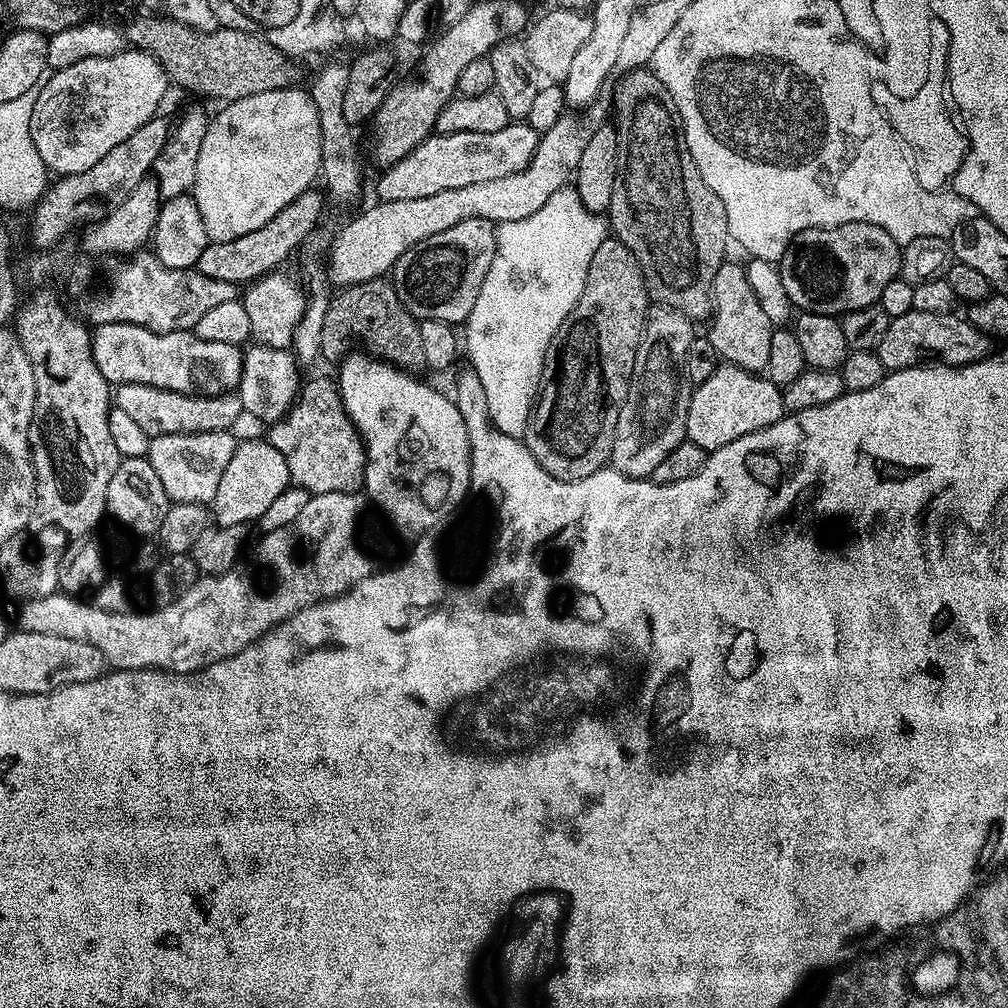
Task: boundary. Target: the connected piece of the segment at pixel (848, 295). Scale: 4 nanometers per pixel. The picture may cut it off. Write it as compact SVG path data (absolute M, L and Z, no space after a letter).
M845 220L833 228L801 228L800 233L788 241L778 260L782 286L786 286L793 309L839 318L846 312L879 304L882 290L899 277L901 251L897 237L878 226L870 226L865 220Z

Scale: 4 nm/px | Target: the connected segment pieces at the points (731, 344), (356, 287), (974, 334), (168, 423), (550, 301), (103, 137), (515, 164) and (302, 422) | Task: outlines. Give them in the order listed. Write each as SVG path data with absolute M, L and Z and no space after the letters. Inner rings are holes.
M726 262L722 266L718 266L718 272L714 274L712 283L712 314L708 326L709 328L706 329L708 341L714 346L716 355L721 361L736 364L748 372L757 374L763 373L767 369L770 362L770 338L774 325L770 322L770 318L766 318L766 313L762 311L762 305L759 304L754 290L750 290L750 282L741 265Z
M381 278L370 282L362 282L361 284L349 284L341 287L337 292L340 293L329 299L326 319L322 321L320 356L323 359L339 362L353 351L354 346L359 346L365 353L386 360L390 364L395 364L398 368L420 370L416 368L423 369L425 367L420 325L416 317L411 316L406 310L406 306L402 306L402 302L398 302L398 296L387 279Z
M910 311L901 316L891 317L886 332L875 346L876 357L888 372L925 366L960 368L964 364L984 359L990 352L989 336L977 330L963 315L956 315L952 312L926 314Z
M121 384L115 389L114 396L118 399L118 407L135 422L148 437L165 436L166 434L202 434L203 432L227 432L244 407L239 395L223 396L187 396L174 390L162 390L158 386L145 384Z
M565 186L560 188L556 193L552 194L550 198L546 200L546 204L542 206L534 214L530 214L528 218L522 218L521 220L514 220L512 222L506 222L505 224L495 225L496 230L496 253L494 254L492 261L490 262L490 268L486 270L486 278L482 282L482 290L478 290L478 302L474 302L474 310L470 310L466 323L462 328L462 340L468 343L468 360L467 363L470 365L473 372L475 372L477 378L481 382L481 388L485 391L485 404L488 407L488 416L492 420L492 424L498 430L502 430L502 434L510 434L511 436L523 437L524 431L528 429L528 416L532 413L532 406L536 399L536 394L540 386L540 372L544 369L544 355L548 353L548 341L554 338L554 334L558 330L558 326L562 326L562 322L568 317L568 311L575 306L578 302L578 298L582 294L582 286L586 282L586 274L590 270L590 258L594 258L594 250L598 250L598 246L602 246L602 242L606 238L606 220L603 215L594 213L583 205L582 201L578 198L575 187Z
M125 50L106 58L86 58L82 62L74 62L74 66L55 69L51 75L43 81L44 89L42 84L37 91L34 114L30 114L30 138L34 138L34 146L38 146L38 154L42 154L42 162L48 167L49 173L60 176L73 176L82 170L90 170L90 166L94 166L94 162L98 162L112 147L118 146L118 142L130 138L130 134L134 134L134 130L138 130L138 126L142 126L151 116L157 115L161 111L160 103L163 102L168 88L170 89L170 81L167 74L164 73L164 67L148 52L139 50Z
M509 122L502 130L494 130L494 134L474 134L459 132L458 134L433 134L425 138L410 154L392 167L385 168L379 174L376 192L381 201L402 200L404 198L430 198L430 194L438 194L442 190L455 190L457 186L471 186L474 182L490 182L494 178L507 178L510 174L518 174L528 165L539 144L541 133L535 132L526 122Z
M316 376L303 381L298 399L282 417L267 429L269 444L286 458L288 479L305 488L305 493L321 496L331 492L360 492L364 487L364 442L340 401L335 379Z

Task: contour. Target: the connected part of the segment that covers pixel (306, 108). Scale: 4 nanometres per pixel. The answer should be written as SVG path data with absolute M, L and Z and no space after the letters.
M289 86L266 90L262 94L250 94L246 98L238 98L225 103L221 108L224 109L216 117L213 115L208 121L205 137L202 138L202 150L198 150L198 168L194 170L194 186L190 193L192 200L198 206L198 214L202 214L202 222L206 226L206 234L209 241L212 242L230 242L234 238L242 238L242 234L250 234L250 230L258 230L258 226L266 226L266 222L270 222L270 218L274 218L274 214L278 214L280 210L290 206L290 202L294 202L294 198L298 198L304 192L309 191L315 185L312 183L315 180L317 183L320 176L318 110L314 110L314 102L311 95L305 89L303 92L300 86Z

